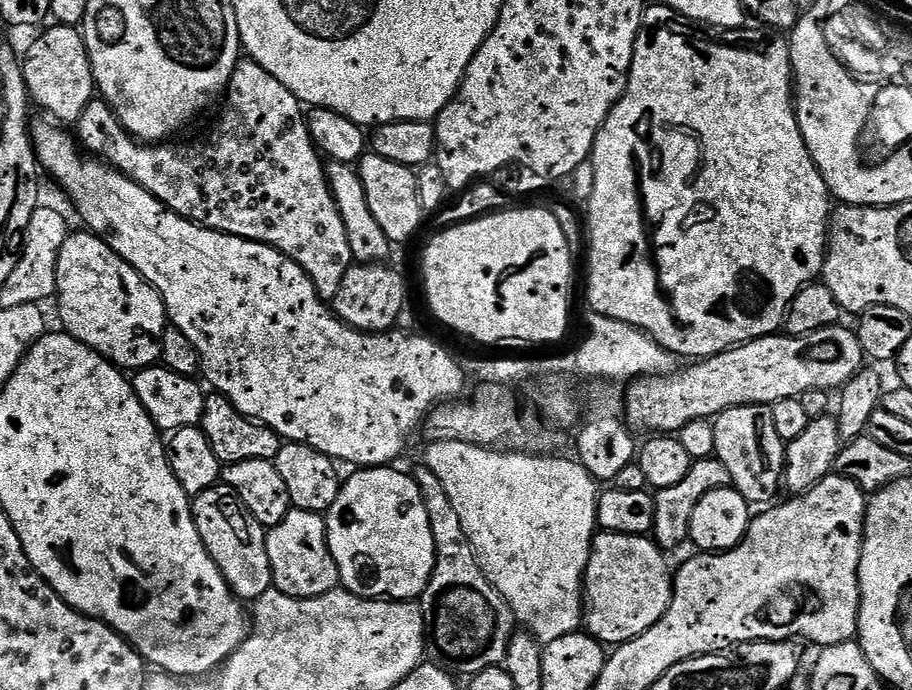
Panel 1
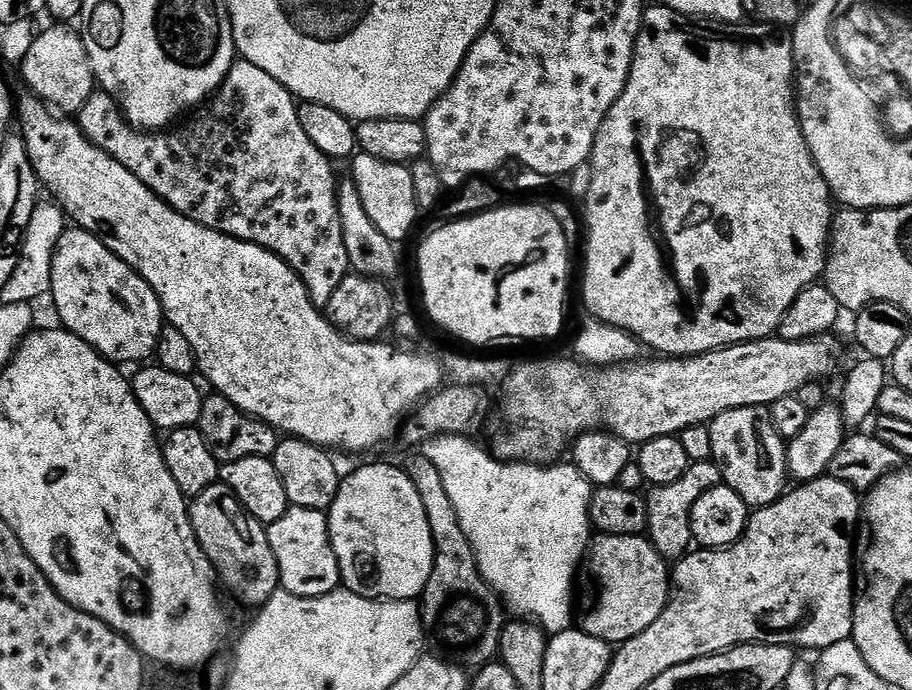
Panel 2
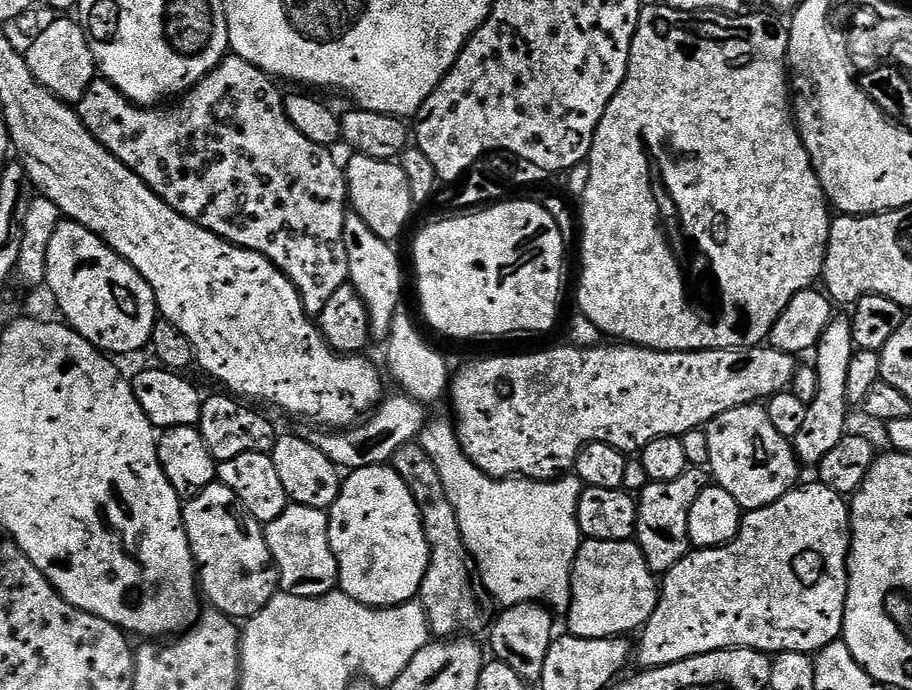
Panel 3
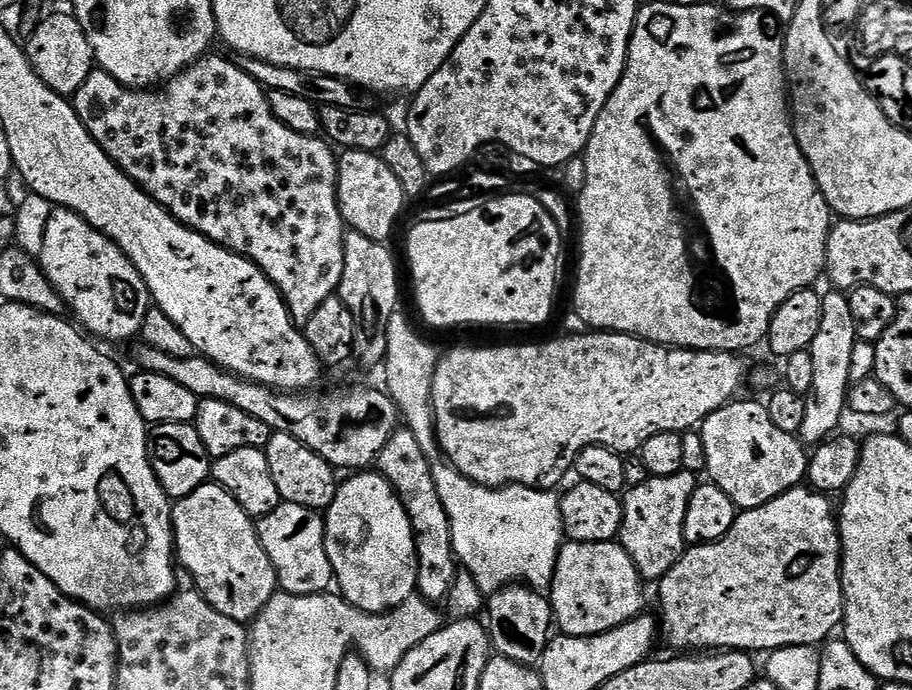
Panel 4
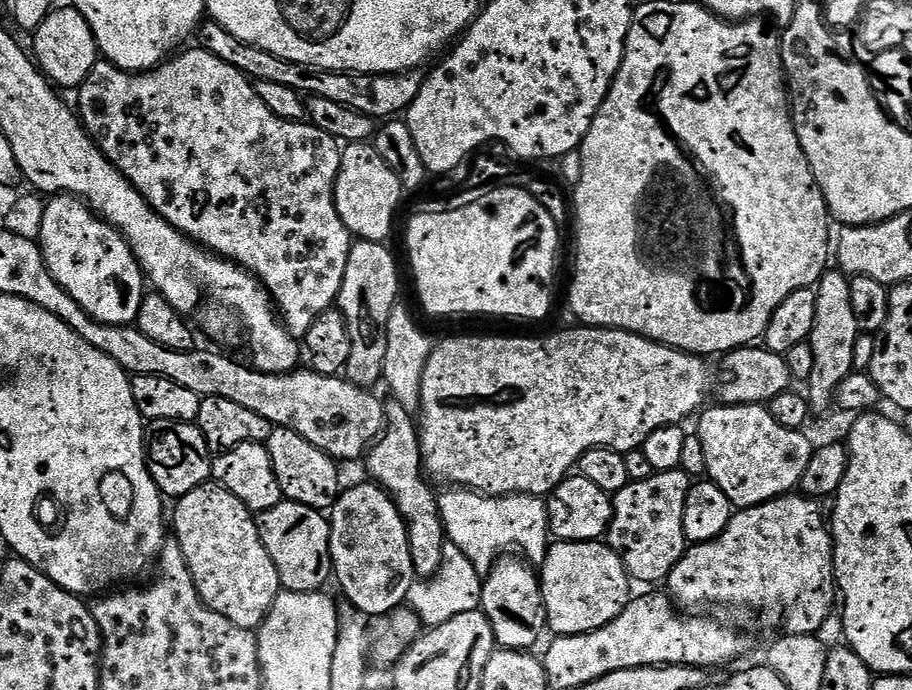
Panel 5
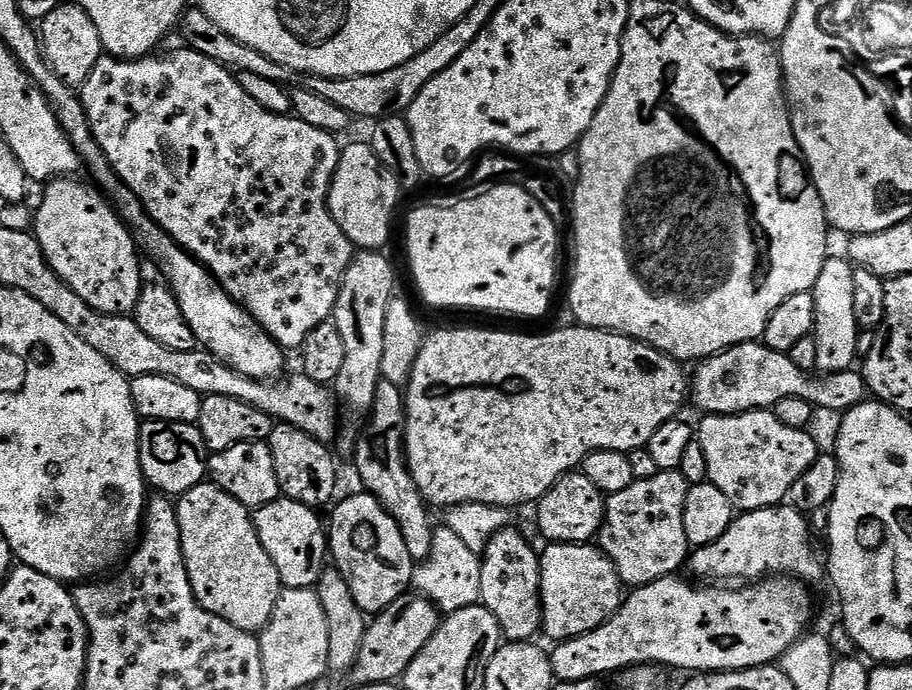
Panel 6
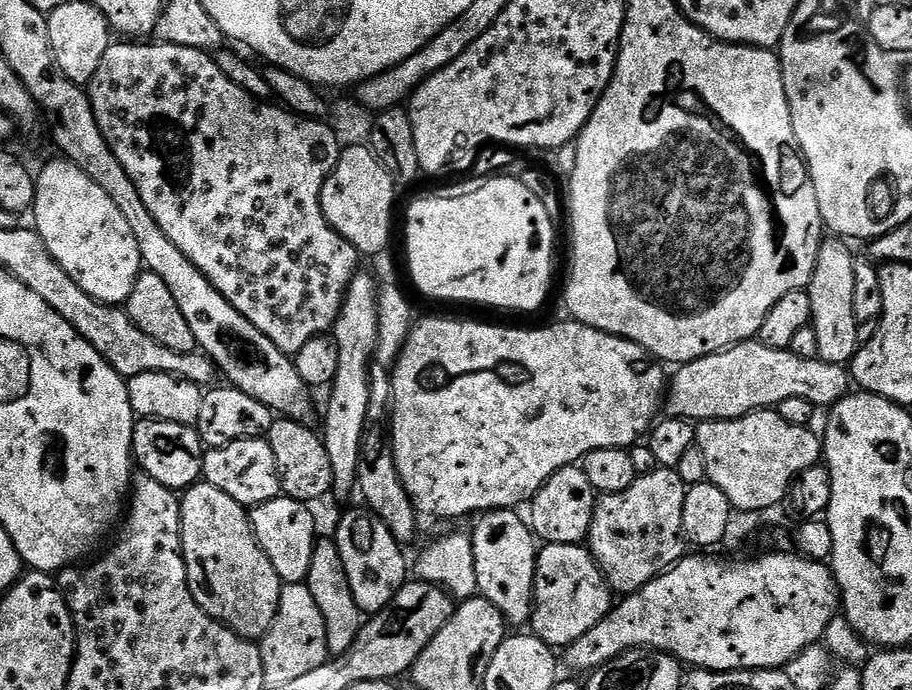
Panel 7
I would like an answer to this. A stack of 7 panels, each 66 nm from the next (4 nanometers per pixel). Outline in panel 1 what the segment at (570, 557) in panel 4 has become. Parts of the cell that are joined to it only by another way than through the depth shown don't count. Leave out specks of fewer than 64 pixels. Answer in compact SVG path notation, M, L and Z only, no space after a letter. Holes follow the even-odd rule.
M597 531L584 571L587 635L605 646L619 646L646 634L672 601L673 569L655 539Z

